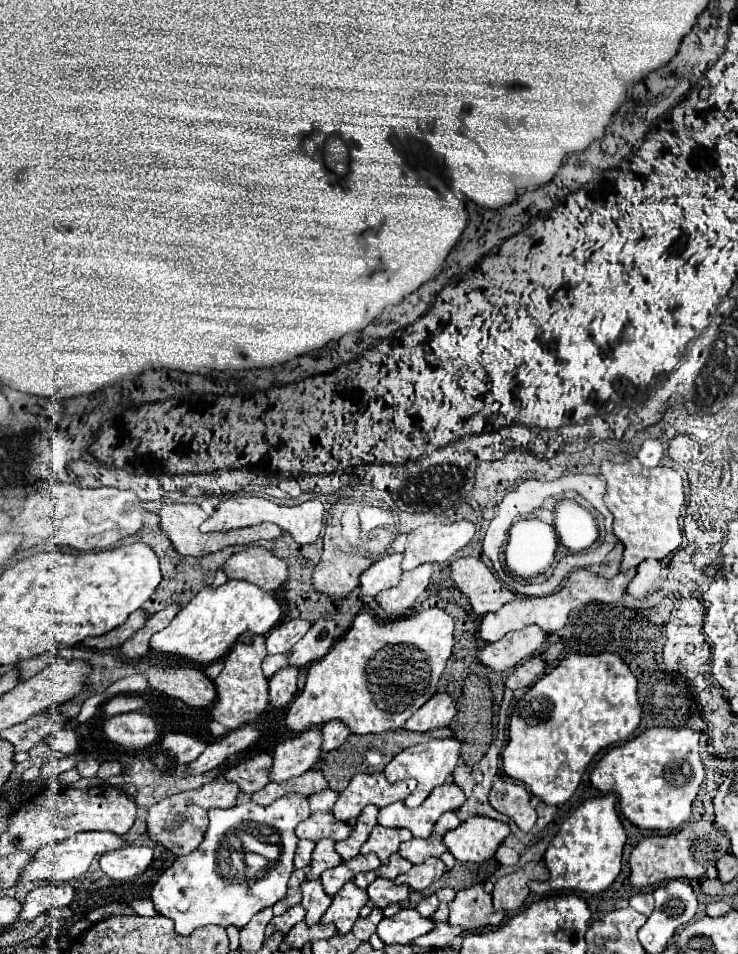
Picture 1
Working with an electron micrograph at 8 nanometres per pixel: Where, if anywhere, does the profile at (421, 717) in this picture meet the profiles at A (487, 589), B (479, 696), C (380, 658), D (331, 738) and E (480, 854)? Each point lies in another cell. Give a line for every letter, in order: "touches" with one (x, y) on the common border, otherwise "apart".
A: apart
B: touches (455, 712)
C: touches (420, 707)
D: apart
E: apart

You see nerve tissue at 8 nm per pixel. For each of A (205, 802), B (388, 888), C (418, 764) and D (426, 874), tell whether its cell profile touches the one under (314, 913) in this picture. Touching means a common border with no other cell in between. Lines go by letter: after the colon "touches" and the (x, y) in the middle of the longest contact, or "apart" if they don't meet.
A: apart
B: apart
C: apart
D: apart

